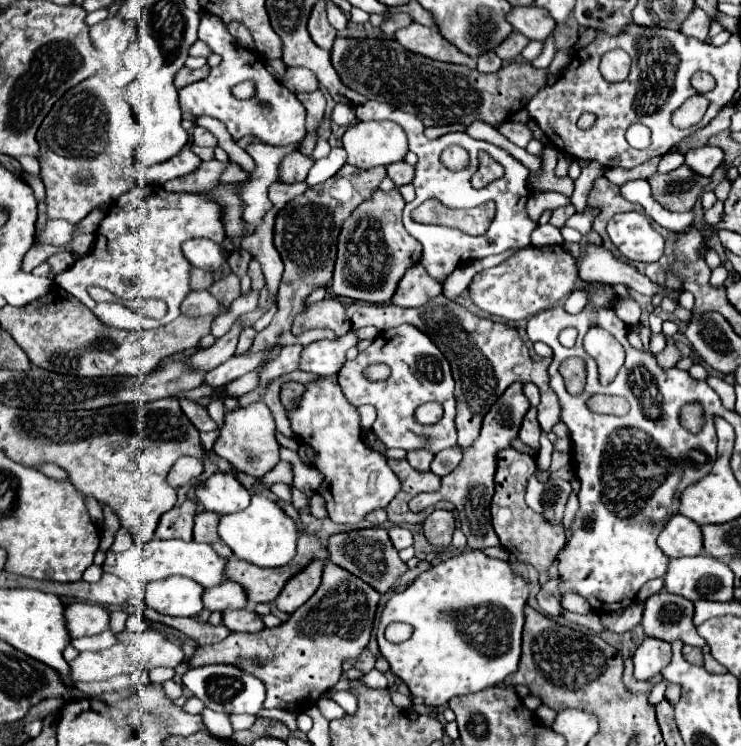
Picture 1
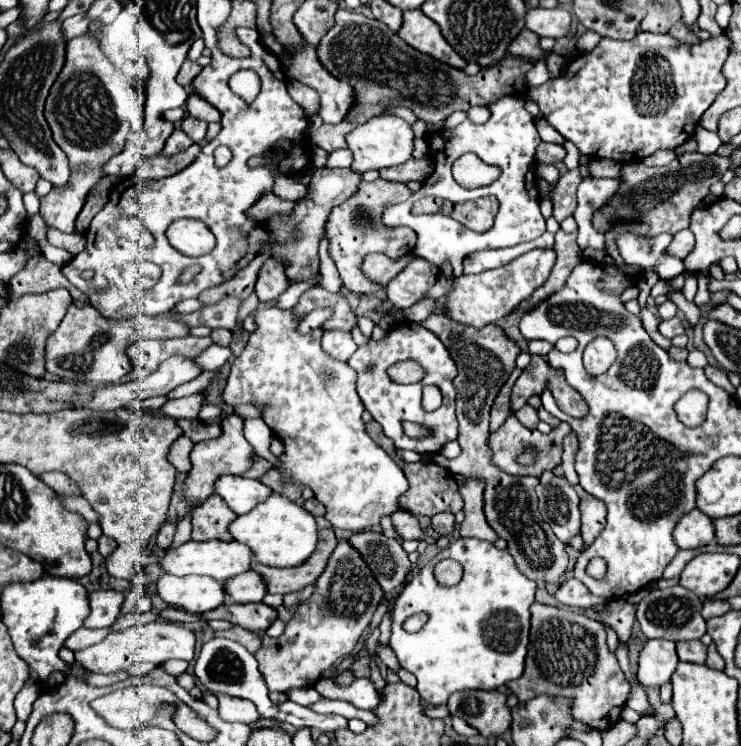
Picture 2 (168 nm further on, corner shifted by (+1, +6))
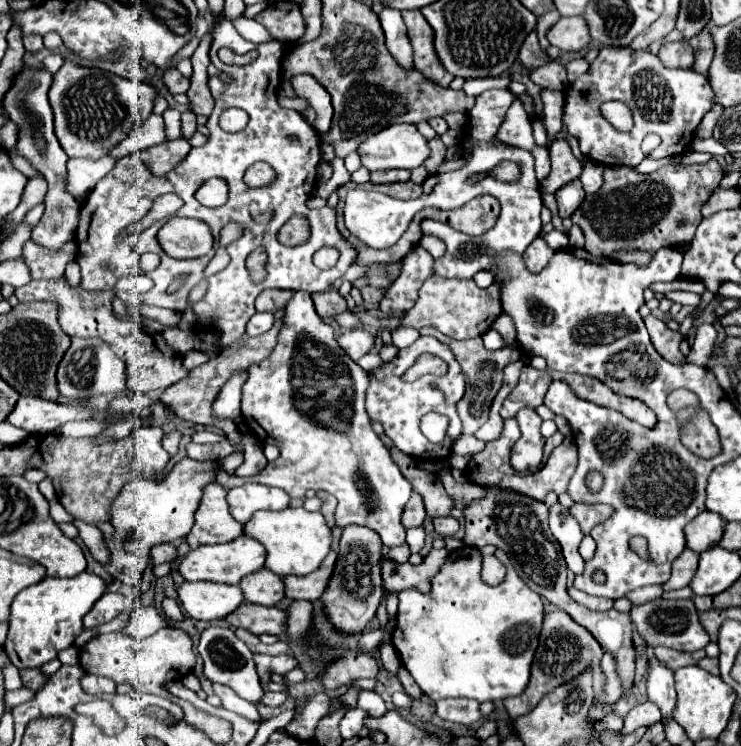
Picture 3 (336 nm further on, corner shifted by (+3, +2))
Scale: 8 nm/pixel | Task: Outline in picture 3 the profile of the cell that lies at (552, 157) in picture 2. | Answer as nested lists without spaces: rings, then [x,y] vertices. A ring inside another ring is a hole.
[[[556,139],[548,151],[552,161],[552,171],[540,183],[540,187],[542,193],[556,193],[560,187],[564,187],[582,173],[582,165],[574,159],[574,155],[570,153],[570,145],[565,140]]]

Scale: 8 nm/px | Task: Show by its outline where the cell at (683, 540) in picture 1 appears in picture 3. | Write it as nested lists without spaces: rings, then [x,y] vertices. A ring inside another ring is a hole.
[[[704,511],[684,527],[686,547],[696,553],[702,553],[714,547],[720,541],[722,533],[724,533],[724,519],[716,517],[716,513]]]

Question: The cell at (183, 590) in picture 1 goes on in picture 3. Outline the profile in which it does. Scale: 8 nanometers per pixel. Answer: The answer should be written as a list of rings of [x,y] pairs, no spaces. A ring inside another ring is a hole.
[[[184,581],[178,587],[178,601],[184,611],[194,619],[224,619],[242,601],[238,585],[212,585],[212,581]]]

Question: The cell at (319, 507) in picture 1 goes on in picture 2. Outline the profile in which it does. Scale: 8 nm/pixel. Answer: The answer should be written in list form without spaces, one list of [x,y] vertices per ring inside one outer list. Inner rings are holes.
[[[322,529],[318,533],[318,547],[312,553],[310,561],[306,561],[306,565],[300,565],[298,569],[276,569],[276,567],[266,567],[266,565],[254,563],[252,569],[262,573],[268,593],[280,593],[280,595],[294,593],[294,591],[304,589],[306,585],[312,585],[322,575],[336,543],[338,543],[338,539],[336,539],[334,531]]]

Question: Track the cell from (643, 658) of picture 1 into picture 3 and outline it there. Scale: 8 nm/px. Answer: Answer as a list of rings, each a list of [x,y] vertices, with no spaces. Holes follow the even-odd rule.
[[[648,651],[648,699],[656,703],[662,711],[662,717],[672,717],[672,709],[676,703],[676,691],[674,691],[674,671],[668,669],[662,661],[656,661],[654,651]]]

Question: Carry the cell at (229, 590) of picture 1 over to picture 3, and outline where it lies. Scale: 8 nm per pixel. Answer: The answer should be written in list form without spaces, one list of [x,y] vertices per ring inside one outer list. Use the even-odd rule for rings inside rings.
[[[260,569],[256,573],[250,573],[240,581],[240,589],[244,593],[244,601],[280,601],[284,599],[284,583],[280,575],[270,573],[268,569]]]

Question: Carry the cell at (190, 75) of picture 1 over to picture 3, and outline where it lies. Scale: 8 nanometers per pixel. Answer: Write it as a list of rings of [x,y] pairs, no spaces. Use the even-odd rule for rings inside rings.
[[[170,69],[168,73],[164,73],[162,81],[172,95],[174,93],[186,93],[188,87],[190,87],[190,79],[186,79],[178,69]]]

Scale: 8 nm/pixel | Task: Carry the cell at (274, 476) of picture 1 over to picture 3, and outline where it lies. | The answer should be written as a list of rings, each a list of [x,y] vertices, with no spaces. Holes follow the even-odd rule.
[[[242,435],[244,443],[244,463],[234,471],[238,477],[248,477],[260,473],[264,465],[268,463],[264,453],[262,453],[262,443],[256,441],[252,435]]]

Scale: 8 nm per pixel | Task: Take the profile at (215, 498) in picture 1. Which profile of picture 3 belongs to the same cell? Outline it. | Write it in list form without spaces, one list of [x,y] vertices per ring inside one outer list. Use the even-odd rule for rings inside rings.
[[[248,483],[242,487],[234,487],[226,495],[230,515],[238,523],[246,523],[254,511],[258,509],[284,509],[290,503],[290,497],[276,487],[266,487],[258,483]]]

